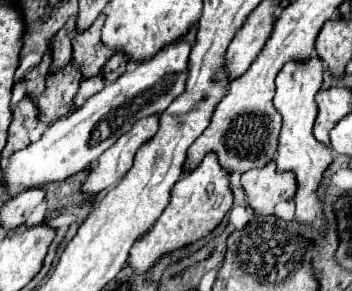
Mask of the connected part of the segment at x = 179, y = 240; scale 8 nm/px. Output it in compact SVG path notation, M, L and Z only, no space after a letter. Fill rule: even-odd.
M209 153L195 171L187 173L175 183L171 189L169 205L149 229L149 233L133 245L127 263L131 269L135 269L135 273L147 273L163 255L207 237L223 221L225 213L231 209L231 203L233 195L229 189L229 175L221 169L215 155Z

